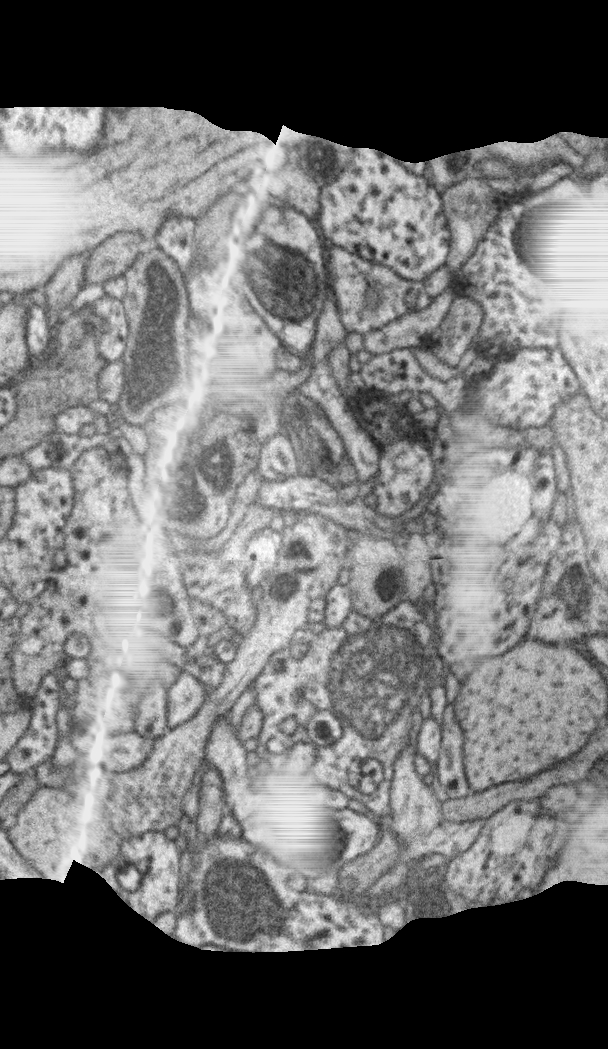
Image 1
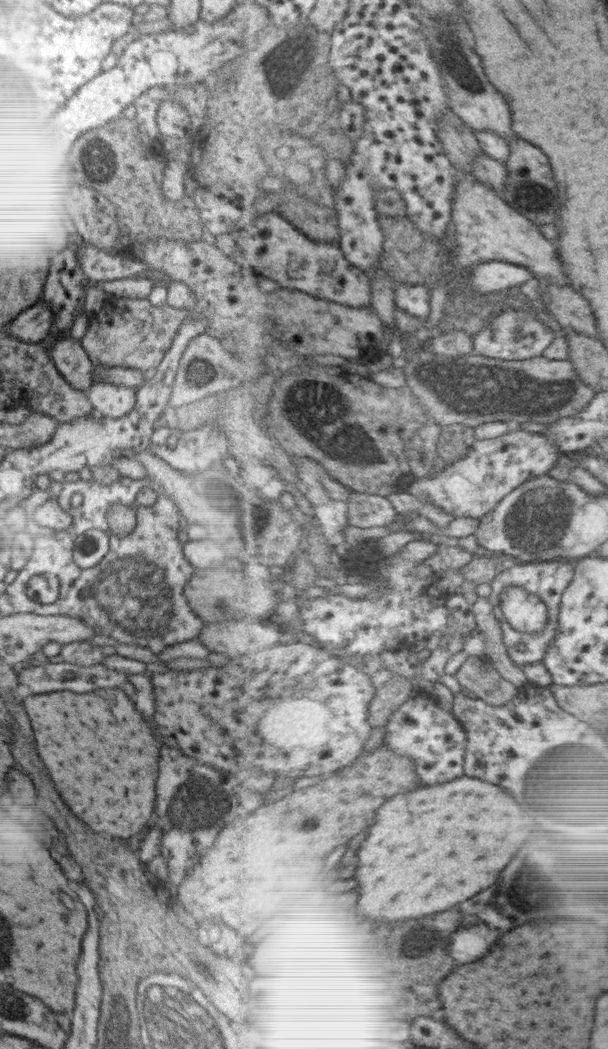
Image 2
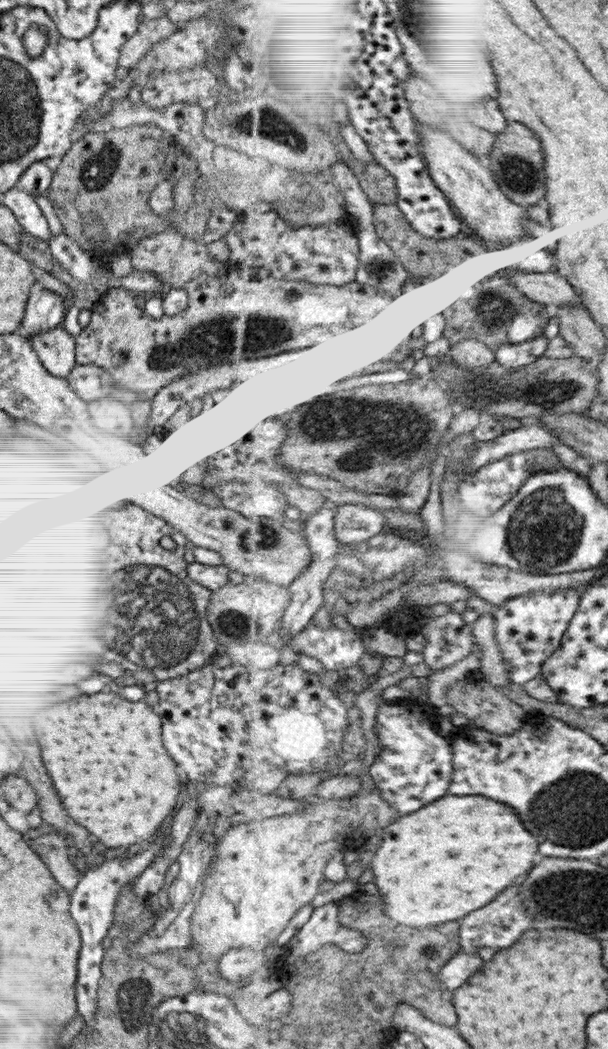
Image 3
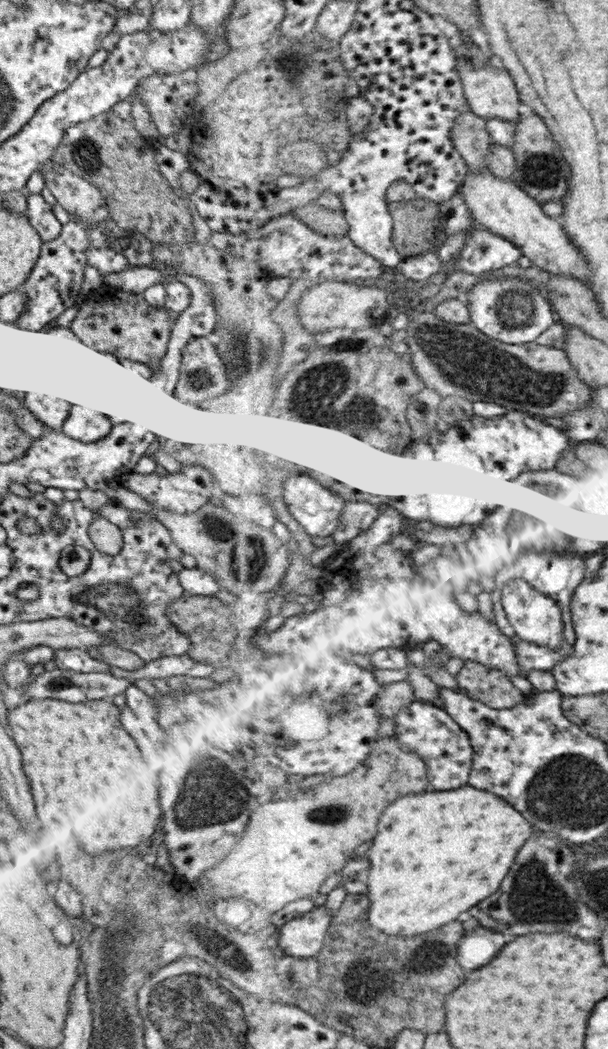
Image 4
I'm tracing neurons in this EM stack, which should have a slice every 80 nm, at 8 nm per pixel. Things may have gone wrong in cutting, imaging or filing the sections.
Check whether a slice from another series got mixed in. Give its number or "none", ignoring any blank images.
none

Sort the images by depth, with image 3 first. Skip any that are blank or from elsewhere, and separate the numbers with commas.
3, 1, 2, 4

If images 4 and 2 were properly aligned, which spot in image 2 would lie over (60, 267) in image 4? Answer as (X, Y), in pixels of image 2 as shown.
(69, 284)

